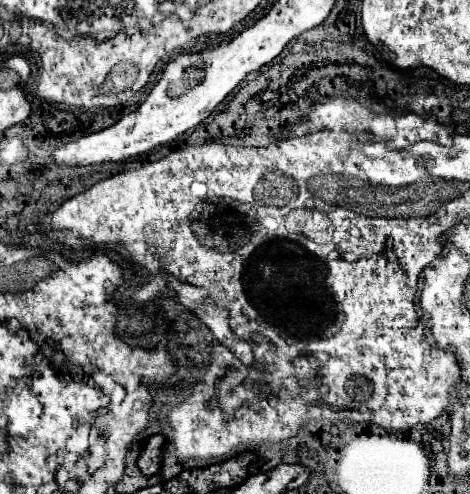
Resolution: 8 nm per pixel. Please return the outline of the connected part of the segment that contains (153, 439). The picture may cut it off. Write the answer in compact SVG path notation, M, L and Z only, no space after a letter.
M155 434L145 440L149 440L149 442L141 448L141 452L137 456L137 466L143 472L143 476L149 478L149 476L157 474L161 468L161 446L165 444L165 438L161 434Z

